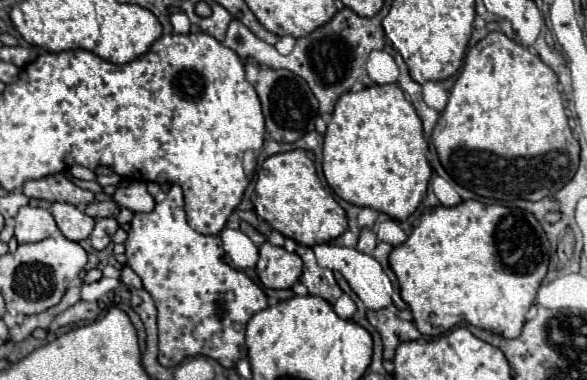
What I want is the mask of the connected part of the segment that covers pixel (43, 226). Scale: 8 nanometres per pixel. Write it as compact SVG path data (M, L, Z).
M22 207L16 215L16 239L18 243L36 243L58 231L52 213L44 207Z

